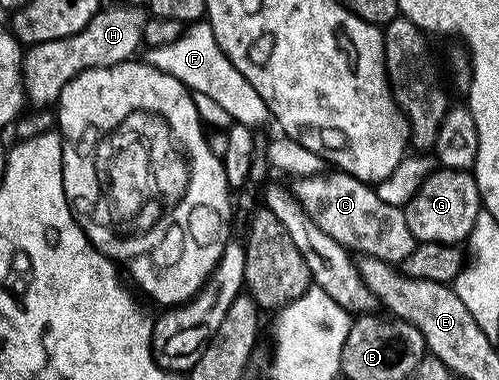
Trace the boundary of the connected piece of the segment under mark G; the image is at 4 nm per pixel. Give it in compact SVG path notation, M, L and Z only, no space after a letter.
M444 168L432 172L404 206L404 212L415 242L435 241L441 245L465 242L476 223L476 215L483 212L482 196L473 172Z

